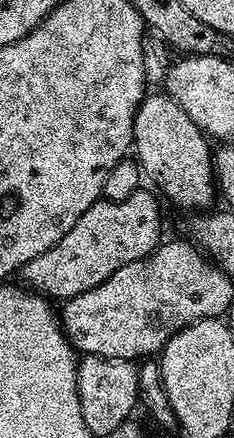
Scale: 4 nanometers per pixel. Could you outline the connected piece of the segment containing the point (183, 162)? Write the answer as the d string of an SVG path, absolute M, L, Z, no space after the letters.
M150 93L143 98L134 118L132 151L145 178L149 182L151 179L155 183L153 186L163 196L166 194L176 206L206 209L211 206L209 203L213 201L214 195L216 199L211 140L170 95Z

